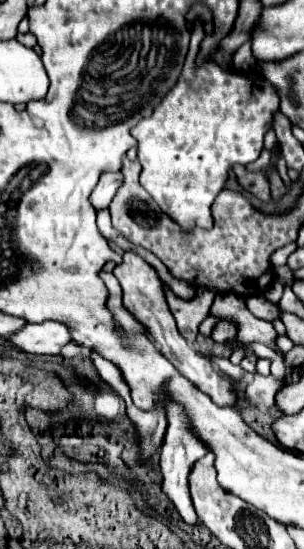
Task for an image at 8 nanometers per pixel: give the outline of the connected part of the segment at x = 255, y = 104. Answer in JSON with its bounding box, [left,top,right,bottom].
[132,27,280,233]

